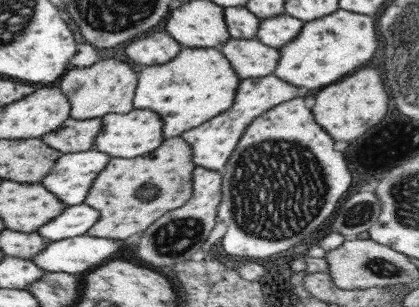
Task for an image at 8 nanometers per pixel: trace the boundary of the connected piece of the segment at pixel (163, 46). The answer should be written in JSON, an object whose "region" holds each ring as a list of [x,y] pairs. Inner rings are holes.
{"region":[[[155,32],[147,38],[135,40],[125,48],[125,54],[131,62],[151,66],[151,64],[165,64],[169,62],[181,48],[175,40],[171,40],[163,32]]]}

